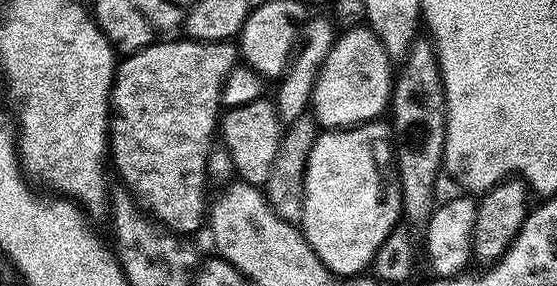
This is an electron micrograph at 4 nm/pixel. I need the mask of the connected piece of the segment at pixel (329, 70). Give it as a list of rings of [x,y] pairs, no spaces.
[[[368,26],[344,29],[338,35],[337,41],[331,46],[319,74],[315,78],[313,97],[311,99],[311,114],[318,125],[325,130],[340,130],[352,128],[358,124],[368,124],[376,121],[381,111],[390,107],[390,97],[393,94],[395,68],[389,65],[389,52],[386,45]]]

